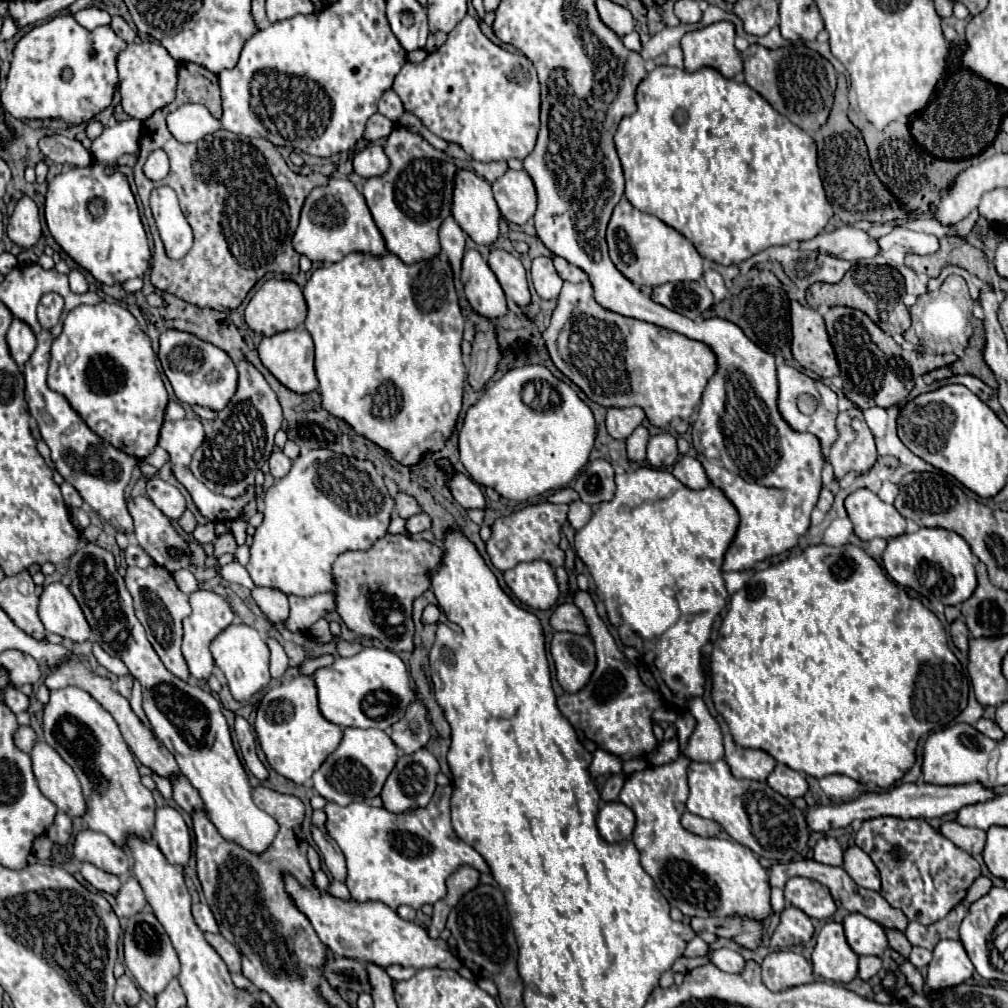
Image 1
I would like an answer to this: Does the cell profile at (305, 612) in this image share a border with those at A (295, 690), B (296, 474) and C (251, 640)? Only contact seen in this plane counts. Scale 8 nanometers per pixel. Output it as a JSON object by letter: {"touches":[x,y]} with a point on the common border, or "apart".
{"A":"apart","B":{"touches":[308,596]},"C":"apart"}

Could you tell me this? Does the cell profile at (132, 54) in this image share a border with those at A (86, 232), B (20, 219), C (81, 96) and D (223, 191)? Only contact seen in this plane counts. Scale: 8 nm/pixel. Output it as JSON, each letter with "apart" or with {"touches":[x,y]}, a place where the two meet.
{"A":{"touches":[135,118]},"B":"apart","C":{"touches":[116,66]},"D":{"touches":[174,95]}}

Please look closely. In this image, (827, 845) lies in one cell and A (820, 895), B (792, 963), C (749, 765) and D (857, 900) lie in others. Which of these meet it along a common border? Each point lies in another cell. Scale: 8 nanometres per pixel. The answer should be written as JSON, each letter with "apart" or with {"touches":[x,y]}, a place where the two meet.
{"A":"apart","B":"apart","C":"apart","D":{"touches":[826,864]}}

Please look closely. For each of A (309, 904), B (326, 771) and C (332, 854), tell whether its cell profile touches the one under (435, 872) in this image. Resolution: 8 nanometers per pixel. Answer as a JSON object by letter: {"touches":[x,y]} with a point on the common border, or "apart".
{"A":{"touches":[375,900]},"B":{"touches":[349,803]},"C":{"touches":[341,851]}}

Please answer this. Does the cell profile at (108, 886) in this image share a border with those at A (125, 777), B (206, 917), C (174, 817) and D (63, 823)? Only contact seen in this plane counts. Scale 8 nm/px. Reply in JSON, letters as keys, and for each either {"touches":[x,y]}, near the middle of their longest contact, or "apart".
{"A":"apart","B":"apart","C":"apart","D":"apart"}

